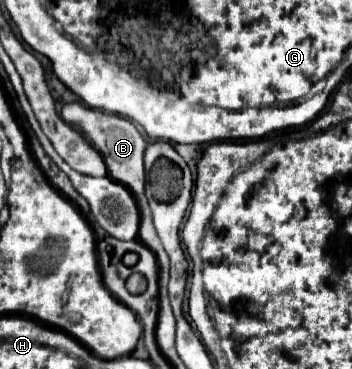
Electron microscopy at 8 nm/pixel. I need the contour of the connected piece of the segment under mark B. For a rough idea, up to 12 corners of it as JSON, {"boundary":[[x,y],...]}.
{"boundary":[[66,103],[66,123],[102,155],[108,177],[144,197],[146,141],[122,117]]}

